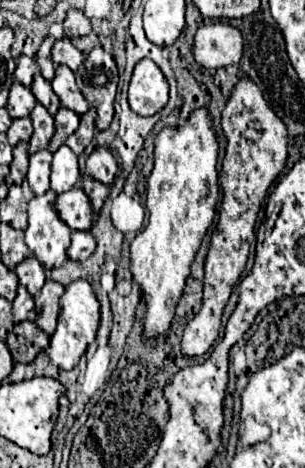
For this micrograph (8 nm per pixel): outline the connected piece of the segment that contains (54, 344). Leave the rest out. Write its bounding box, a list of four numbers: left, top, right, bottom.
[48,280,100,370]

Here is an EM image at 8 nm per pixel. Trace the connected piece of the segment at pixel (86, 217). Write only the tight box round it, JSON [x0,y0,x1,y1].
[54,188,92,230]

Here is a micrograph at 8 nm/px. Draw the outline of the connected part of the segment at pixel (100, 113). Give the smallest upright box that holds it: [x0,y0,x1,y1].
[76,46,118,130]

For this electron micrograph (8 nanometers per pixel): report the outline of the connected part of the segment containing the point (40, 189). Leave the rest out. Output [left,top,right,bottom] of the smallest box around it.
[26,150,52,196]

